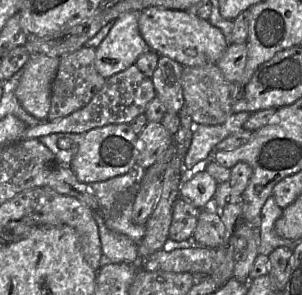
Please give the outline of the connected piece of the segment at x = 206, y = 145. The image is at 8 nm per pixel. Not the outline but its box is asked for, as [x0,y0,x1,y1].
[184,112,251,170]

